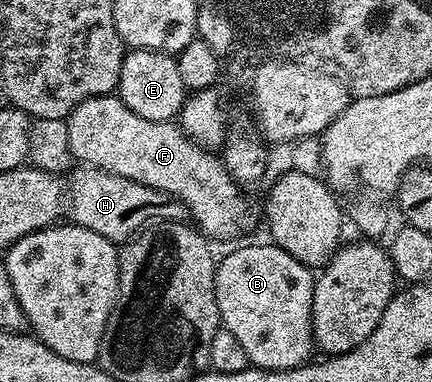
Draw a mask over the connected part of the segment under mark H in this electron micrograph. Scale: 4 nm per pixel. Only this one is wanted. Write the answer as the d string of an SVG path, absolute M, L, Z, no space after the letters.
M83 165L73 166L72 176L66 179L66 215L80 227L102 233L112 243L123 245L149 222L148 207L160 207L169 202L164 191L150 189L130 177L118 177L109 171Z

